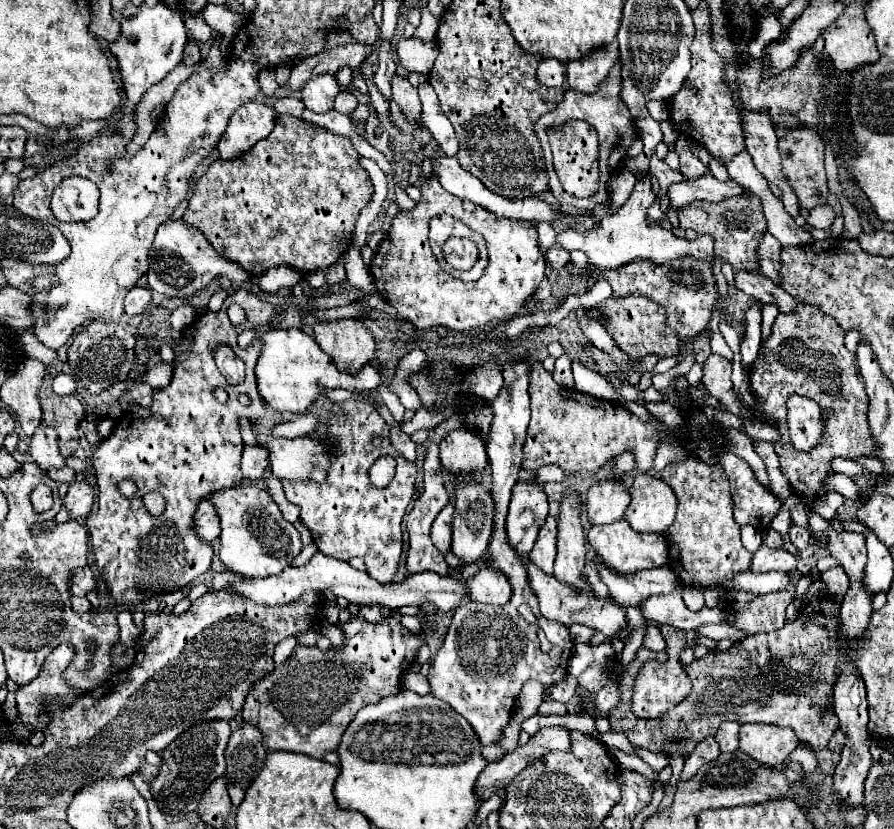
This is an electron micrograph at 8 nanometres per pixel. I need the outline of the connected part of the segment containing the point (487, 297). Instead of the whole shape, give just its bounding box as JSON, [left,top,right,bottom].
[370,175,546,331]

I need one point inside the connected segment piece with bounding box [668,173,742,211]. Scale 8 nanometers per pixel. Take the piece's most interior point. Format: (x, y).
(707, 188)

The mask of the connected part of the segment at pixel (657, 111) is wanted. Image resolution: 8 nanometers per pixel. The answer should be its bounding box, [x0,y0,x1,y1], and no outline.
[647,100,669,123]

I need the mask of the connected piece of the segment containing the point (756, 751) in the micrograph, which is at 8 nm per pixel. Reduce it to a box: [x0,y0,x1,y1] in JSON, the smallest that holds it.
[740,725,800,767]

